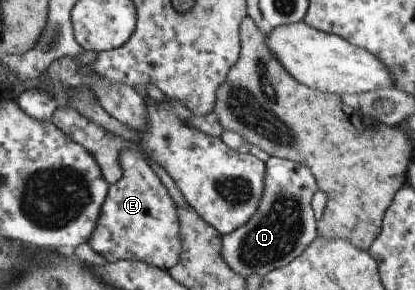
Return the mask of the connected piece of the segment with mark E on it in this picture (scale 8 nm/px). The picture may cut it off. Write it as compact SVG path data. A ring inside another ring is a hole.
M121 151L120 165L122 177L108 188L100 219L87 243L108 262L121 259L145 261L168 271L178 263L182 251L178 208L163 182L139 152Z

